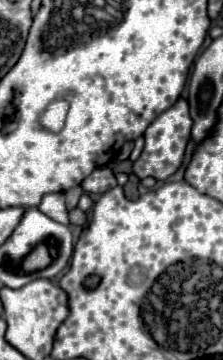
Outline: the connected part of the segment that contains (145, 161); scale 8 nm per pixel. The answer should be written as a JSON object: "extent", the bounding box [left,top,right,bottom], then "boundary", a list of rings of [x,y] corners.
{"extent":[134,98,192,180],"boundary":[[[180,98],[172,108],[162,112],[162,116],[158,116],[158,120],[154,120],[154,124],[150,124],[150,128],[146,130],[144,134],[146,146],[142,150],[142,156],[134,162],[134,174],[138,178],[152,176],[156,180],[166,180],[168,176],[172,176],[182,164],[184,150],[190,140],[190,130],[192,130],[192,120],[188,114],[188,104],[184,98]]]}

